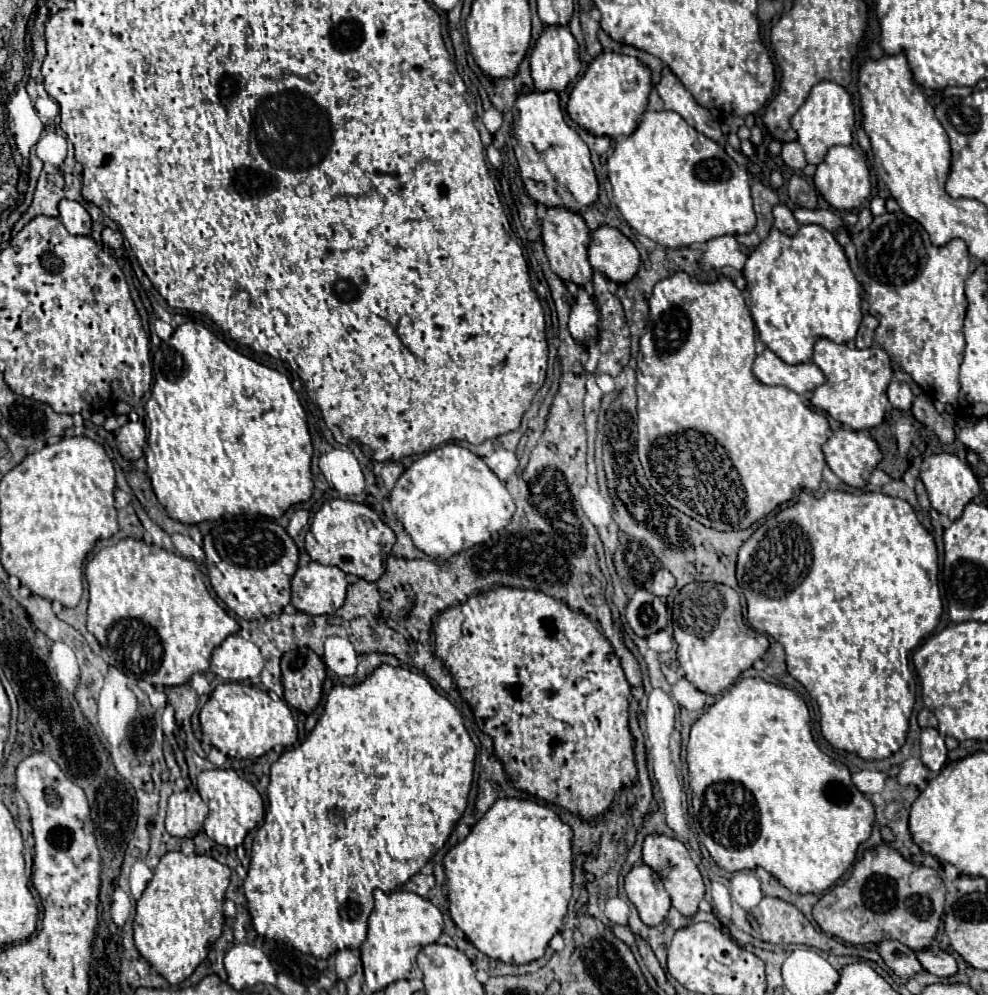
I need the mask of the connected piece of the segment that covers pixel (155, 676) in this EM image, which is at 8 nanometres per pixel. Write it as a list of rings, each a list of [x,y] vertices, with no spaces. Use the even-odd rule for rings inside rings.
[[[124,538],[114,546],[100,550],[86,564],[86,580],[90,586],[88,606],[88,630],[96,636],[110,666],[136,676],[154,686],[180,686],[186,684],[192,674],[206,672],[210,668],[210,654],[224,638],[240,630],[238,622],[226,614],[226,610],[208,594],[204,574],[194,560],[176,556],[146,544],[144,540]]]

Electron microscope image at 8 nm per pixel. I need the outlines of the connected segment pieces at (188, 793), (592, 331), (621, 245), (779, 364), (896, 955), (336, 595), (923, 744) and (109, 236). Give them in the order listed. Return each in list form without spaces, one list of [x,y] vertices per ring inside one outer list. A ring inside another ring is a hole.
[[[194,788],[174,792],[168,800],[166,830],[176,838],[194,838],[208,816],[208,806]]]
[[[584,288],[578,290],[576,304],[570,312],[570,334],[578,344],[588,344],[590,340],[598,338],[598,310],[594,300],[588,296]]]
[[[600,226],[590,240],[588,258],[594,270],[602,272],[616,284],[630,282],[640,266],[636,246],[616,228]]]
[[[764,350],[754,360],[754,374],[760,382],[770,386],[786,386],[798,394],[806,394],[816,390],[826,382],[824,372],[814,362],[804,364],[786,364],[772,350]]]
[[[884,940],[878,944],[878,954],[884,958],[890,970],[894,970],[900,978],[912,978],[924,972],[922,964],[916,958],[916,952],[906,948],[896,940]]]
[[[310,562],[292,576],[292,606],[304,614],[334,614],[346,598],[346,574],[336,566]]]
[[[924,728],[920,736],[920,750],[922,750],[922,762],[932,770],[938,772],[946,762],[946,744],[944,736],[936,728]]]
[[[106,228],[106,230],[102,232],[102,242],[108,244],[110,248],[120,248],[120,246],[122,246],[122,234],[120,234],[118,230]],[[112,244],[116,244],[116,246],[112,246]]]

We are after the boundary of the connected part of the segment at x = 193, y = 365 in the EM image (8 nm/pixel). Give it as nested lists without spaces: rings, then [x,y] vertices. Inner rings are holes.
[[[184,322],[180,324],[174,334],[164,340],[154,354],[152,360],[152,374],[154,374],[154,386],[152,396],[146,402],[146,414],[150,419],[148,427],[147,446],[144,457],[151,480],[152,488],[160,500],[160,504],[166,508],[170,518],[182,522],[182,524],[200,524],[204,520],[218,520],[222,516],[236,516],[236,514],[262,514],[270,518],[280,518],[292,504],[300,504],[310,500],[312,496],[312,474],[310,474],[310,460],[312,460],[312,442],[308,434],[308,426],[304,408],[300,404],[298,394],[292,390],[291,380],[285,374],[276,372],[264,364],[254,362],[252,358],[246,358],[232,350],[226,342],[222,342],[216,334],[206,330],[202,324]]]

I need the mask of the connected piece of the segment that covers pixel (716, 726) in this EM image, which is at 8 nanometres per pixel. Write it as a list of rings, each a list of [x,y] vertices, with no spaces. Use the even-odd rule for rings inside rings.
[[[742,678],[714,706],[710,706],[706,714],[702,714],[696,720],[696,724],[690,730],[690,742],[688,742],[688,776],[690,776],[690,788],[692,788],[692,814],[694,814],[692,818],[694,818],[694,828],[700,842],[708,848],[710,856],[720,868],[728,872],[738,872],[738,870],[754,870],[762,866],[794,894],[810,894],[810,892],[820,894],[828,890],[852,866],[858,846],[870,838],[872,822],[874,822],[872,802],[860,790],[856,790],[856,786],[852,784],[848,766],[844,766],[842,762],[834,762],[816,746],[808,722],[810,722],[810,714],[808,714],[806,702],[794,690],[764,682],[762,678]]]

